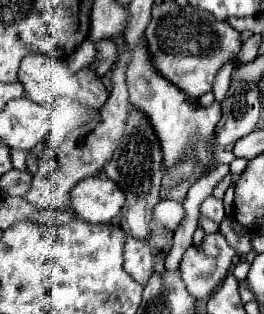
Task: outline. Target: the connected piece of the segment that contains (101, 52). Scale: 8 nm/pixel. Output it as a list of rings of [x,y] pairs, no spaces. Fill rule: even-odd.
[[[109,39],[95,43],[95,47],[97,47],[97,59],[93,61],[93,71],[95,71],[99,77],[103,77],[103,75],[109,73],[109,71],[113,69],[113,65],[117,63],[119,51],[117,51],[115,41],[109,41]]]

